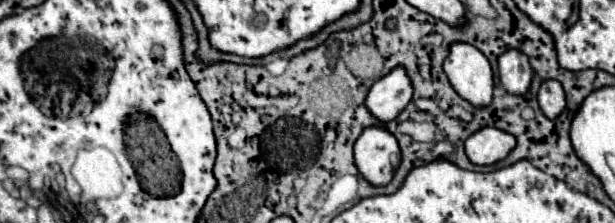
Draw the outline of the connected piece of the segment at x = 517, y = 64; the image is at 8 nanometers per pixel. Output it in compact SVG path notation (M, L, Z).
M508 49L498 57L498 73L504 89L512 95L524 95L532 81L528 57L518 49Z

